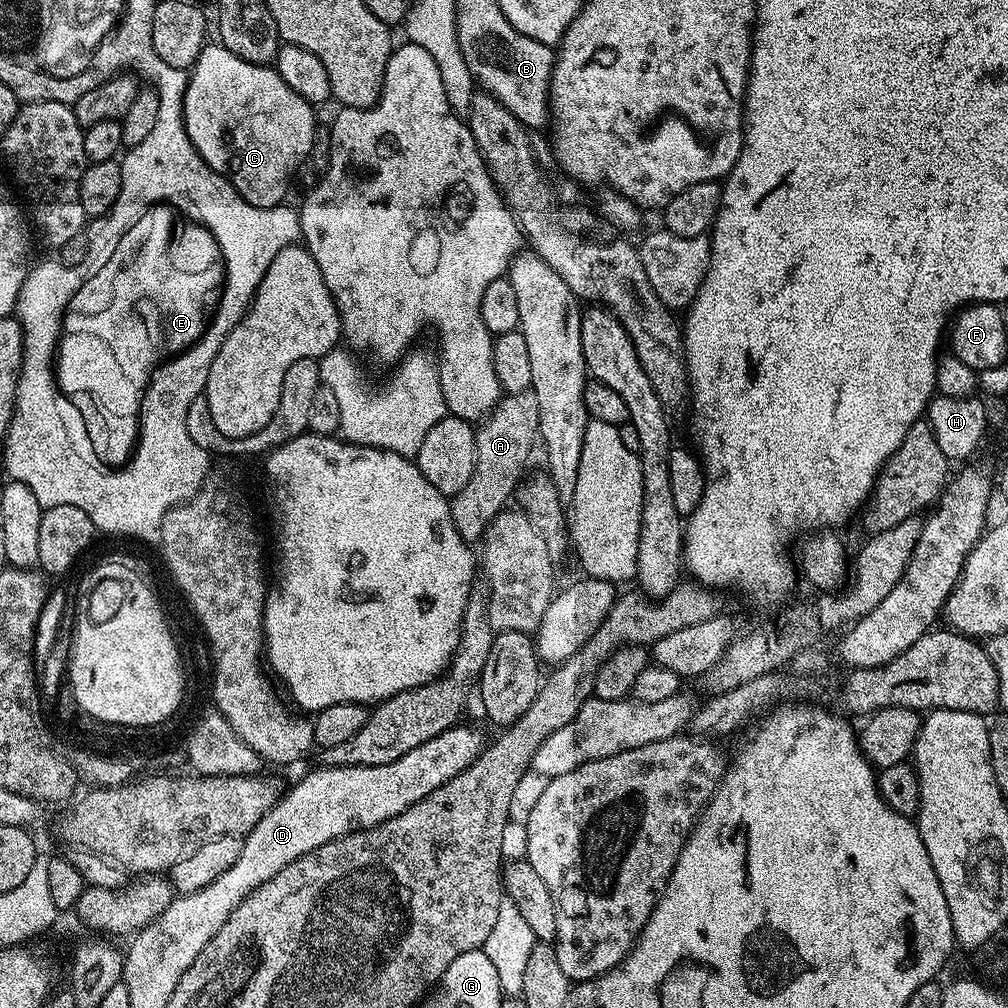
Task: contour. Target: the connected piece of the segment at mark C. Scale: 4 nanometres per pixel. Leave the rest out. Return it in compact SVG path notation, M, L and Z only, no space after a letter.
M219 42L209 43L200 51L184 91L184 129L200 159L210 171L226 177L241 198L259 208L274 208L285 203L284 195L296 171L312 152L312 143L316 140L316 112L309 100L298 95L277 74L275 67L244 61Z

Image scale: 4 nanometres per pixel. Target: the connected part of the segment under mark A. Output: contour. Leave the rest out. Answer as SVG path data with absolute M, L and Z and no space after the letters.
M530 390L501 395L500 401L476 428L474 474L470 474L470 482L466 482L466 486L462 486L462 490L450 500L454 526L465 544L472 546L475 540L476 543L483 541L484 531L490 522L498 513L505 511L507 504L504 503L515 497L525 475L524 463L532 447L537 447L539 434L538 402Z

